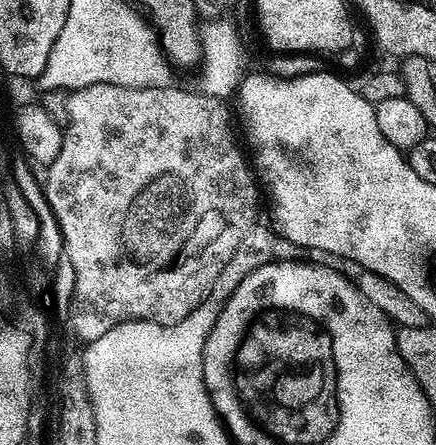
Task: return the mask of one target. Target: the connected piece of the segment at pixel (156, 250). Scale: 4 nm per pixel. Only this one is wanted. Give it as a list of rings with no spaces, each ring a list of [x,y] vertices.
[[[94,84],[76,88],[68,95],[67,122],[63,129],[61,154],[57,154],[57,162],[46,165],[45,189],[49,206],[52,207],[60,234],[63,236],[65,260],[71,263],[71,272],[75,275],[73,289],[77,291],[78,299],[74,304],[74,323],[75,328],[78,328],[83,336],[99,336],[104,329],[113,330],[113,326],[130,320],[179,324],[185,318],[189,318],[189,314],[193,314],[193,310],[197,310],[197,306],[201,306],[201,302],[210,296],[211,287],[217,282],[221,270],[225,270],[229,258],[233,258],[237,246],[241,246],[241,238],[245,238],[245,234],[249,234],[251,227],[260,219],[260,185],[241,147],[240,137],[238,140],[234,130],[231,129],[232,109],[230,112],[223,104],[226,103],[218,96],[207,96],[201,90],[186,92],[180,86],[130,88],[112,84]]]

